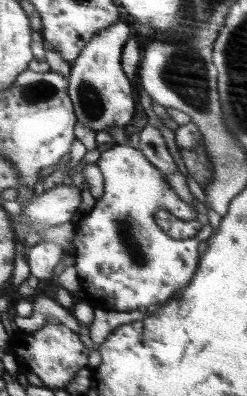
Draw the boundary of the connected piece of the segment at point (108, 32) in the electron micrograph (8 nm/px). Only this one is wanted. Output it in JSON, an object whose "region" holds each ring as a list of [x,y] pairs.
{"region":[[[119,20],[110,28],[96,33],[90,43],[82,49],[77,60],[70,66],[70,96],[74,101],[75,113],[81,125],[92,129],[96,133],[108,132],[110,127],[127,126],[131,117],[135,115],[135,99],[131,79],[123,73],[121,56],[123,46],[129,39],[129,24]]]}

